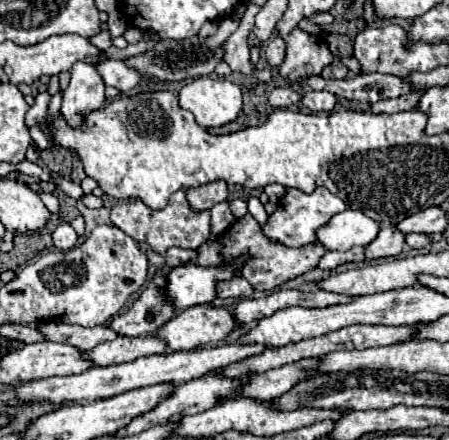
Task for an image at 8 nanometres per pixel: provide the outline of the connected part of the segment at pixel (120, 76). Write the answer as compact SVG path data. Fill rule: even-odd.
M103 61L97 65L97 71L101 73L105 85L113 85L119 91L131 91L141 79L145 79L145 75L141 77L139 71L127 67L123 61Z

